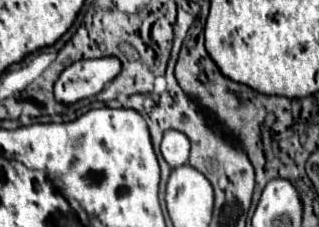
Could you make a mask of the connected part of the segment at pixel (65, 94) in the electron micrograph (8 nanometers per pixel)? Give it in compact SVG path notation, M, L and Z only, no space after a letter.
M115 56L73 62L55 82L55 98L63 104L73 104L77 100L95 96L119 74L121 62Z

